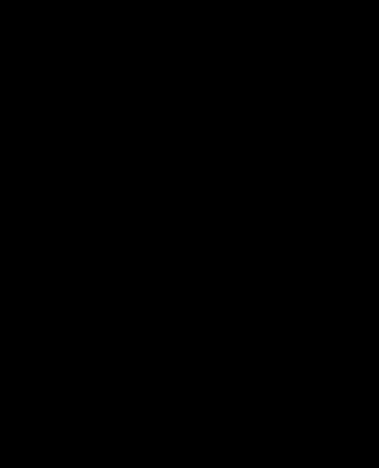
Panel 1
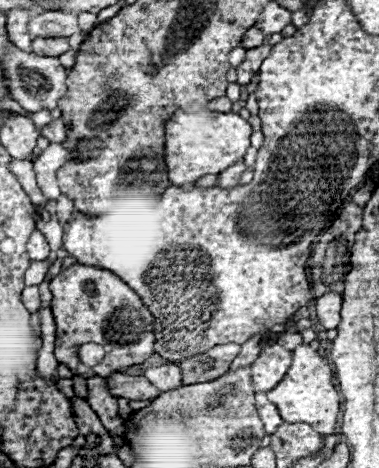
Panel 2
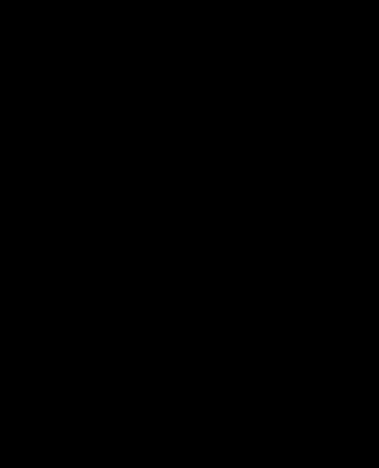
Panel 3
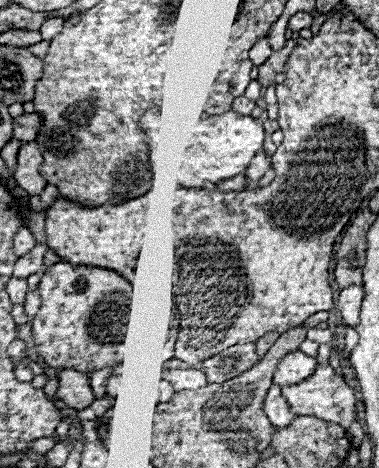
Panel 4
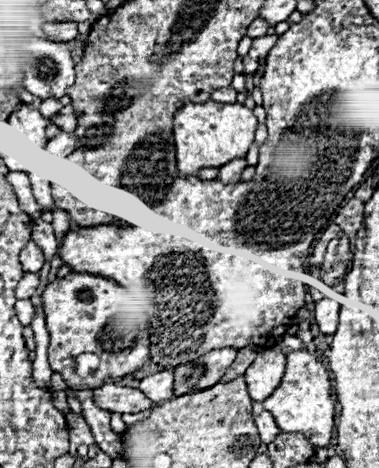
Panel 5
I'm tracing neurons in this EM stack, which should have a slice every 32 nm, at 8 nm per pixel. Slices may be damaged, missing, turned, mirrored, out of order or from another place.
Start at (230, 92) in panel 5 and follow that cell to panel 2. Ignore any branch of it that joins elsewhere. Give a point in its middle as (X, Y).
(219, 105)

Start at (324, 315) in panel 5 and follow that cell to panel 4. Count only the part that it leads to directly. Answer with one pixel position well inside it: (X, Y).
(351, 298)

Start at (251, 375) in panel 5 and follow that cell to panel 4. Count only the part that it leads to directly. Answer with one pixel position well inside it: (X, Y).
(297, 367)

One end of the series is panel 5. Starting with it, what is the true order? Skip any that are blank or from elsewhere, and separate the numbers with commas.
5, 2, 4

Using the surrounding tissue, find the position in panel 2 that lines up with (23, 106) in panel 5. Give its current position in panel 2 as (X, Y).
(15, 119)

